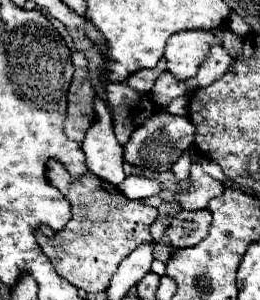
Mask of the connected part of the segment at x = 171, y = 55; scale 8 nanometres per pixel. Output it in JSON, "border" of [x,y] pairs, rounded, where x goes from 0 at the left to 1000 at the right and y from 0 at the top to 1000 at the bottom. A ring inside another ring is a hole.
{"border":[[[858,90],[665,110],[627,177],[627,190],[642,197],[642,237],[658,237],[681,263],[742,257],[773,203],[804,190],[812,157],[858,143],[858,117]]]}

